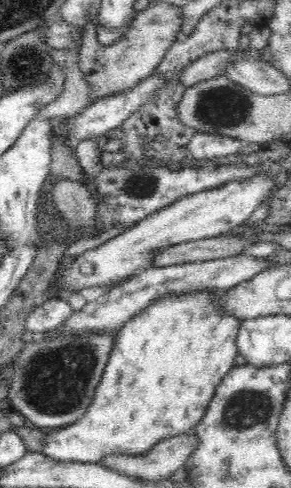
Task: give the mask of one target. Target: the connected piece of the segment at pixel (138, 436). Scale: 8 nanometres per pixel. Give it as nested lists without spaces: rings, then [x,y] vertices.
[[[201,290],[201,292],[191,292],[191,294],[187,295],[165,296],[165,298],[159,298],[156,302],[153,302],[150,306],[145,306],[144,310],[141,310],[139,314],[128,320],[116,333],[113,348],[106,364],[105,374],[103,374],[101,382],[95,389],[93,402],[89,405],[87,412],[73,424],[58,430],[47,431],[41,453],[58,461],[99,463],[101,458],[107,458],[107,456],[113,456],[113,454],[142,454],[147,452],[149,448],[153,448],[153,444],[161,442],[163,438],[190,433],[198,422],[201,422],[201,418],[205,416],[205,410],[207,410],[217,390],[217,385],[236,366],[235,356],[238,354],[236,338],[241,320],[236,316],[231,316],[228,312],[224,312],[218,306],[221,295],[222,293]]]

